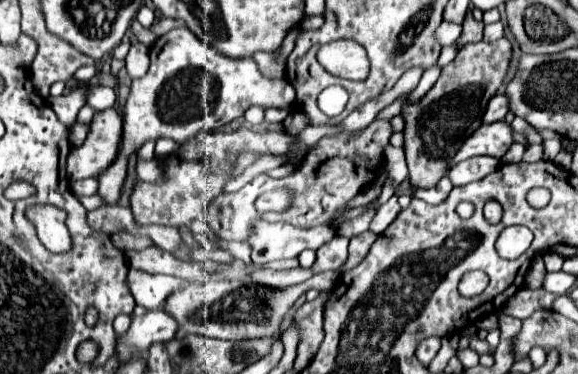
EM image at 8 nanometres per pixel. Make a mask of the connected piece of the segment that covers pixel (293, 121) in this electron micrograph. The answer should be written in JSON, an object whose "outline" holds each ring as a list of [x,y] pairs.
{"outline":[[[292,111],[286,119],[284,119],[284,129],[290,134],[290,135],[297,135],[298,133],[302,132],[302,129],[308,125],[308,119],[300,113],[300,111]]]}

